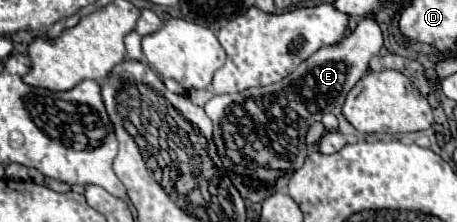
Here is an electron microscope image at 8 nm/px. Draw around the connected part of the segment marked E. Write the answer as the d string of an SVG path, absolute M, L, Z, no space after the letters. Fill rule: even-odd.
M366 17L340 43L322 47L320 51L310 55L306 61L302 61L302 65L298 65L298 69L294 73L290 73L290 77L286 77L278 83L266 85L266 87L246 89L242 93L214 95L204 105L206 115L214 123L214 143L216 143L216 151L218 151L222 163L224 163L224 171L230 177L232 185L238 189L238 193L244 201L262 203L266 197L270 197L278 191L286 191L288 179L292 177L294 171L298 171L302 167L302 163L308 155L306 153L306 133L308 133L308 129L316 121L320 121L324 113L332 111L334 107L340 107L344 103L348 91L364 77L364 73L368 69L368 61L374 55L378 55L380 47L382 47L382 31L380 31L380 27L374 19ZM258 165L266 167L264 169L266 177L262 177L262 181L270 181L270 183L258 183Z

